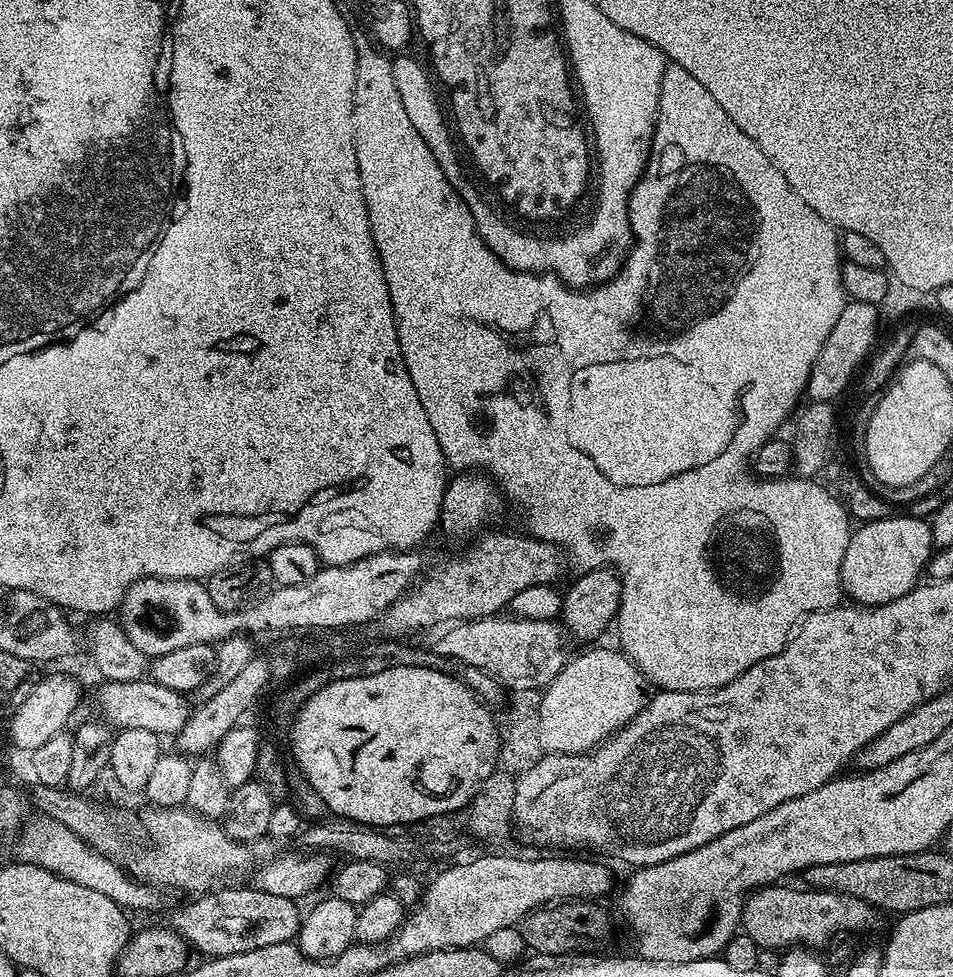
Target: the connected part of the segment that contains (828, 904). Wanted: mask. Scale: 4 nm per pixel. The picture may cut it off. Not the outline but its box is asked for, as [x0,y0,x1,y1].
[742,886,877,950]

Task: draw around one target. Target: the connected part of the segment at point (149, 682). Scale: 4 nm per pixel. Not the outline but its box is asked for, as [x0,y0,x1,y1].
[96,678,190,738]

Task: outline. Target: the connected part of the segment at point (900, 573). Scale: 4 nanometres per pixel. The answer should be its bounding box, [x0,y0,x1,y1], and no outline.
[840,514,934,606]

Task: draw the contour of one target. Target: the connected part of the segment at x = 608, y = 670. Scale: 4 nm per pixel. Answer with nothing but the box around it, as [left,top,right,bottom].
[543,646,650,752]

